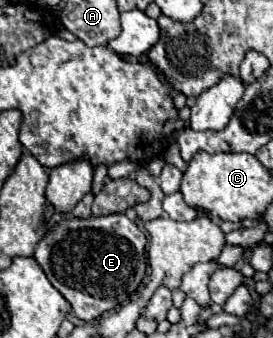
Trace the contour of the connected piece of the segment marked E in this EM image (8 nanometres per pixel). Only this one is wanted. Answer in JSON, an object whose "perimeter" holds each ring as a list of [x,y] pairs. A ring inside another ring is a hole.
{"perimeter":[[[108,214],[108,216],[90,216],[90,218],[64,218],[54,224],[46,236],[40,240],[34,258],[44,270],[50,284],[70,302],[74,314],[80,320],[96,320],[102,312],[116,308],[122,300],[132,296],[138,290],[146,274],[146,256],[144,256],[146,236],[144,232],[126,218],[126,214]]]}

